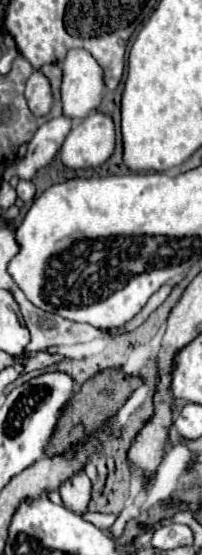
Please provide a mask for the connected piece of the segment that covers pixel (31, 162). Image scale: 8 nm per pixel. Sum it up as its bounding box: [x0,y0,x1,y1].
[17,116,71,180]

